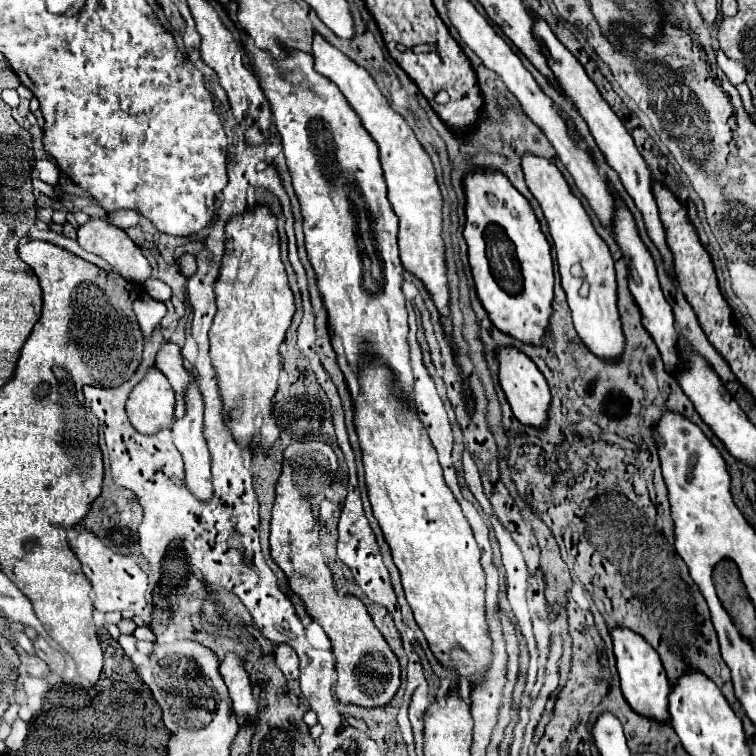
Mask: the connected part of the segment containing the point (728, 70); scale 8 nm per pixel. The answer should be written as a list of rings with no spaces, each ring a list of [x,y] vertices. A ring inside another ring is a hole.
[[[718,50],[716,54],[718,54],[718,66],[724,70],[724,74],[728,76],[728,80],[730,80],[734,86],[738,86],[740,82],[744,82],[744,78],[746,78],[748,70],[746,70],[742,64],[734,62],[734,60],[730,62],[722,50]]]

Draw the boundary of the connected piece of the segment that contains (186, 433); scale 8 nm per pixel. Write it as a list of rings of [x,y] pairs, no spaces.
[[[192,378],[192,382],[184,390],[184,402],[186,402],[186,414],[172,426],[172,438],[176,448],[180,450],[186,466],[186,486],[188,490],[198,496],[200,500],[208,500],[212,496],[212,482],[210,482],[210,454],[206,448],[206,440],[202,434],[204,428],[204,404],[202,404],[202,394],[198,388],[198,380]]]

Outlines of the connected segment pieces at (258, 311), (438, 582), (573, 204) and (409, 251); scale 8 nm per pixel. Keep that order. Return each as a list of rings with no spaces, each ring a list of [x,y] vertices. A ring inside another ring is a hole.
[[[258,206],[240,216],[232,216],[226,224],[226,250],[228,252],[222,258],[220,276],[214,284],[218,310],[210,328],[210,358],[218,376],[226,428],[230,428],[230,434],[238,440],[240,446],[244,448],[262,446],[264,450],[268,450],[278,438],[278,426],[272,414],[272,408],[274,408],[272,400],[276,394],[278,374],[280,374],[278,348],[284,342],[284,334],[294,316],[294,298],[288,286],[284,264],[280,260],[276,218],[270,214],[270,210],[264,206]],[[260,414],[262,414],[264,424],[260,430],[256,430],[254,420]]]
[[[366,364],[366,368],[362,368],[362,376],[358,376],[358,384],[360,390],[354,396],[354,426],[362,450],[366,488],[374,518],[378,520],[392,550],[394,564],[402,574],[406,600],[432,652],[446,668],[456,670],[460,676],[466,676],[470,684],[474,684],[490,666],[492,652],[484,620],[484,572],[472,528],[444,482],[438,454],[430,444],[426,428],[418,420],[414,404],[406,408],[406,404],[402,404],[402,400],[390,392],[390,372],[386,372],[382,364]]]
[[[522,154],[522,172],[526,186],[538,200],[556,248],[558,270],[562,276],[562,288],[568,296],[574,328],[582,342],[600,358],[616,358],[624,350],[624,334],[616,308],[616,276],[610,250],[606,242],[596,234],[592,220],[588,218],[582,202],[570,190],[560,170],[546,158],[534,154]]]
[[[320,34],[314,36],[312,46],[314,56],[314,68],[328,80],[332,80],[340,92],[346,96],[348,104],[354,108],[354,112],[360,116],[364,128],[374,138],[374,142],[380,148],[380,162],[384,170],[384,178],[388,184],[388,200],[400,218],[400,232],[398,232],[398,246],[400,246],[400,258],[406,264],[406,270],[416,274],[428,292],[432,294],[434,304],[438,306],[444,322],[444,330],[450,336],[450,312],[448,312],[448,284],[446,284],[446,264],[444,264],[444,242],[440,236],[442,230],[442,194],[436,184],[436,174],[430,156],[416,140],[412,128],[406,124],[406,120],[396,114],[384,94],[378,90],[372,76],[346,58],[340,50],[336,50],[332,44],[328,44]]]

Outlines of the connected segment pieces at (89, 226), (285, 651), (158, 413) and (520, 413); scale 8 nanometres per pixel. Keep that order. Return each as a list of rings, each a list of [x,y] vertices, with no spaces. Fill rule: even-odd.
[[[90,218],[78,228],[78,244],[104,258],[112,270],[122,274],[126,280],[142,284],[150,278],[150,264],[142,256],[142,250],[130,240],[130,236],[102,218]]]
[[[278,644],[274,656],[276,656],[276,664],[282,670],[282,674],[288,680],[298,680],[300,676],[298,674],[298,654],[288,644]]]
[[[152,366],[130,392],[126,414],[132,426],[142,434],[156,434],[160,428],[172,424],[174,390],[156,366]]]
[[[502,346],[496,348],[496,360],[498,360],[498,378],[500,378],[500,386],[506,394],[506,400],[514,412],[514,416],[518,416],[518,420],[522,424],[530,424],[530,426],[546,426],[546,412],[548,412],[548,404],[550,404],[550,390],[548,384],[544,380],[544,376],[540,374],[540,370],[536,368],[536,364],[518,348],[514,346]]]

